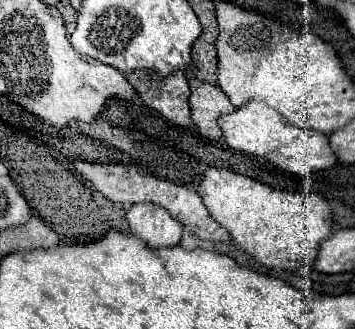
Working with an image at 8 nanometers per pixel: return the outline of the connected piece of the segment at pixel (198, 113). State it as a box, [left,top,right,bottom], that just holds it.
[190,78,234,140]

